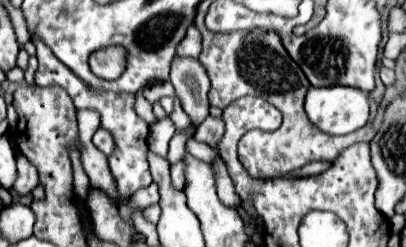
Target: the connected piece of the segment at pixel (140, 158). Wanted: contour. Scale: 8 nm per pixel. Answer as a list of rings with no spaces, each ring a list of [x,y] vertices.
[[[30,33],[32,43],[36,45],[38,53],[38,71],[36,71],[36,79],[34,81],[42,81],[46,87],[62,87],[74,101],[76,109],[96,109],[102,117],[102,127],[108,129],[114,139],[116,139],[116,151],[108,157],[110,161],[110,171],[118,183],[118,191],[122,195],[129,195],[131,193],[131,186],[133,185],[133,192],[150,185],[153,182],[152,175],[150,175],[147,152],[147,138],[149,135],[149,125],[142,120],[134,111],[134,95],[130,93],[92,93],[76,75],[68,73],[68,67],[64,67],[56,55],[52,53],[52,49],[34,33]]]

